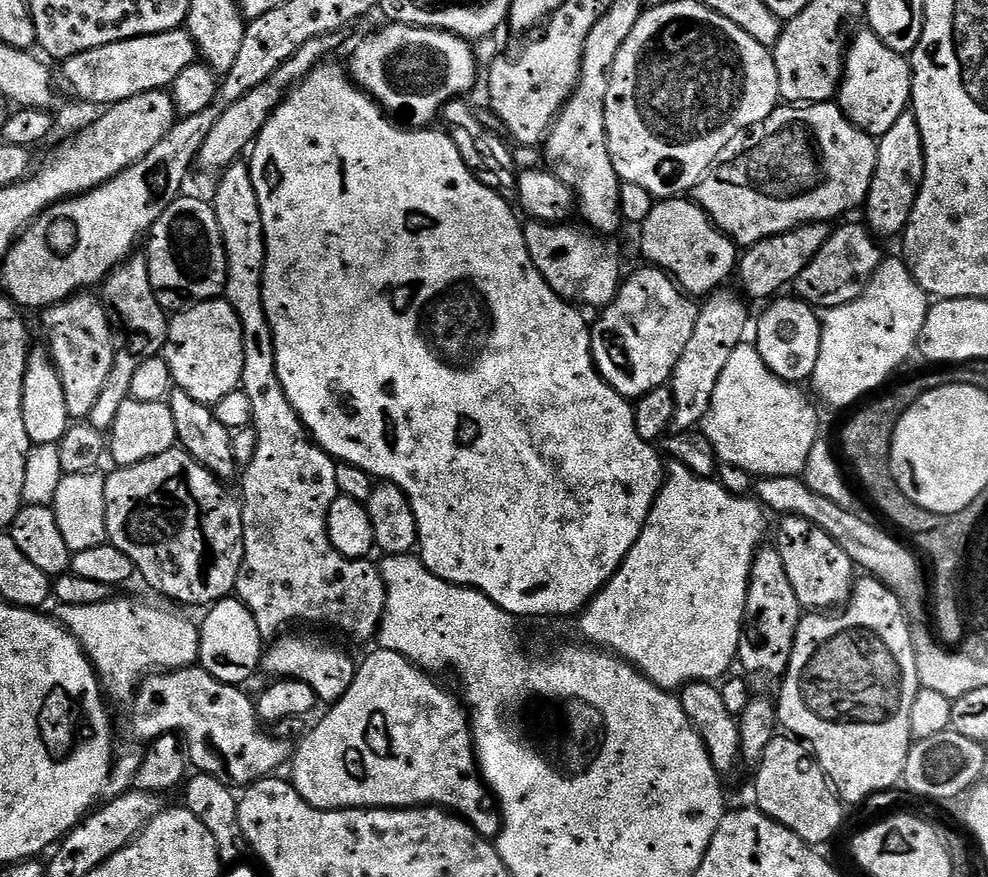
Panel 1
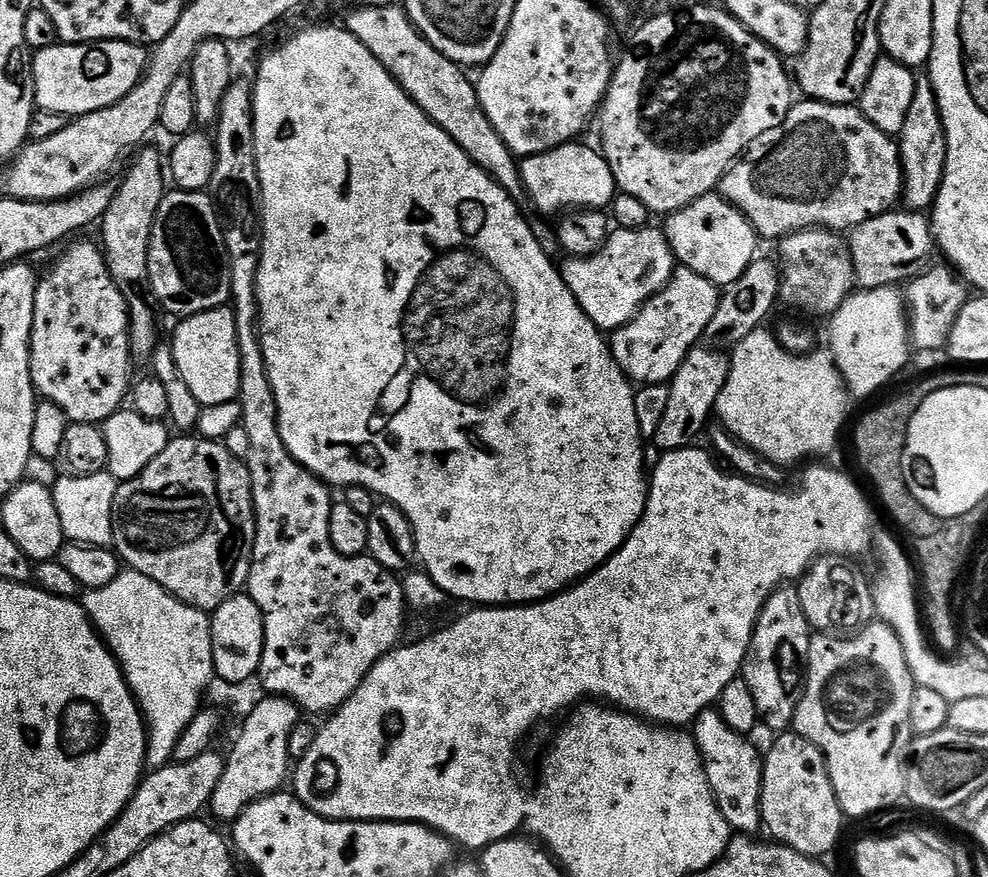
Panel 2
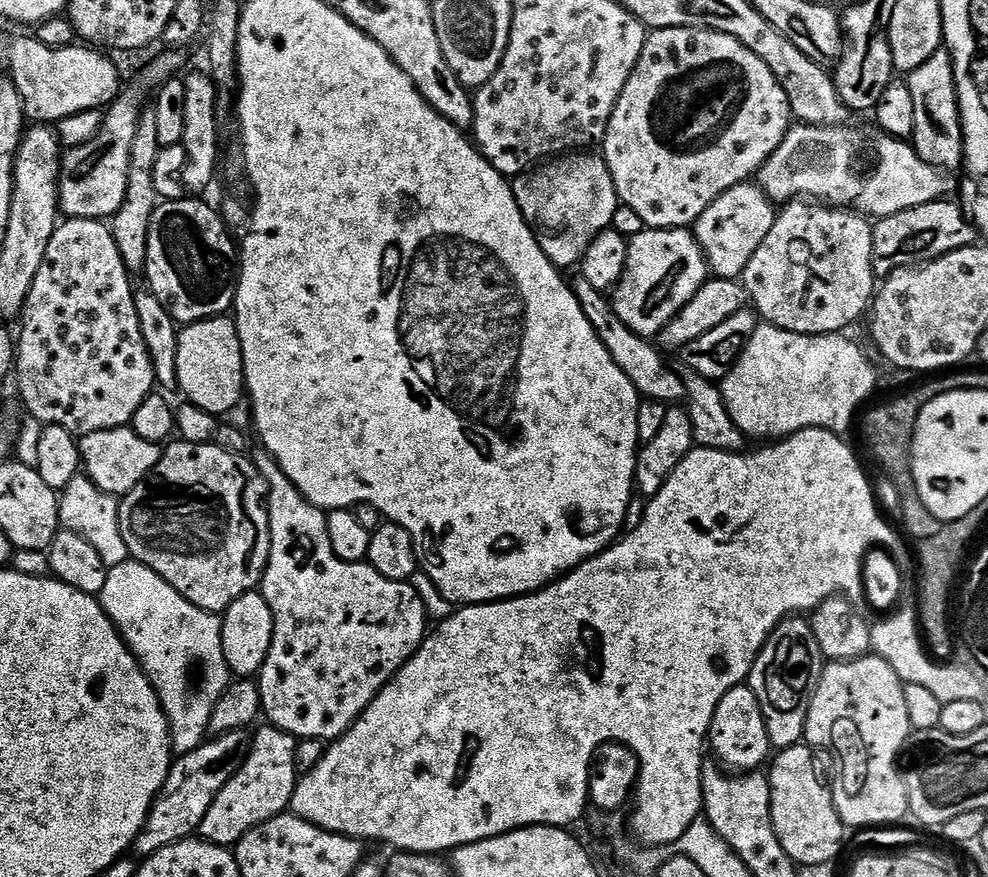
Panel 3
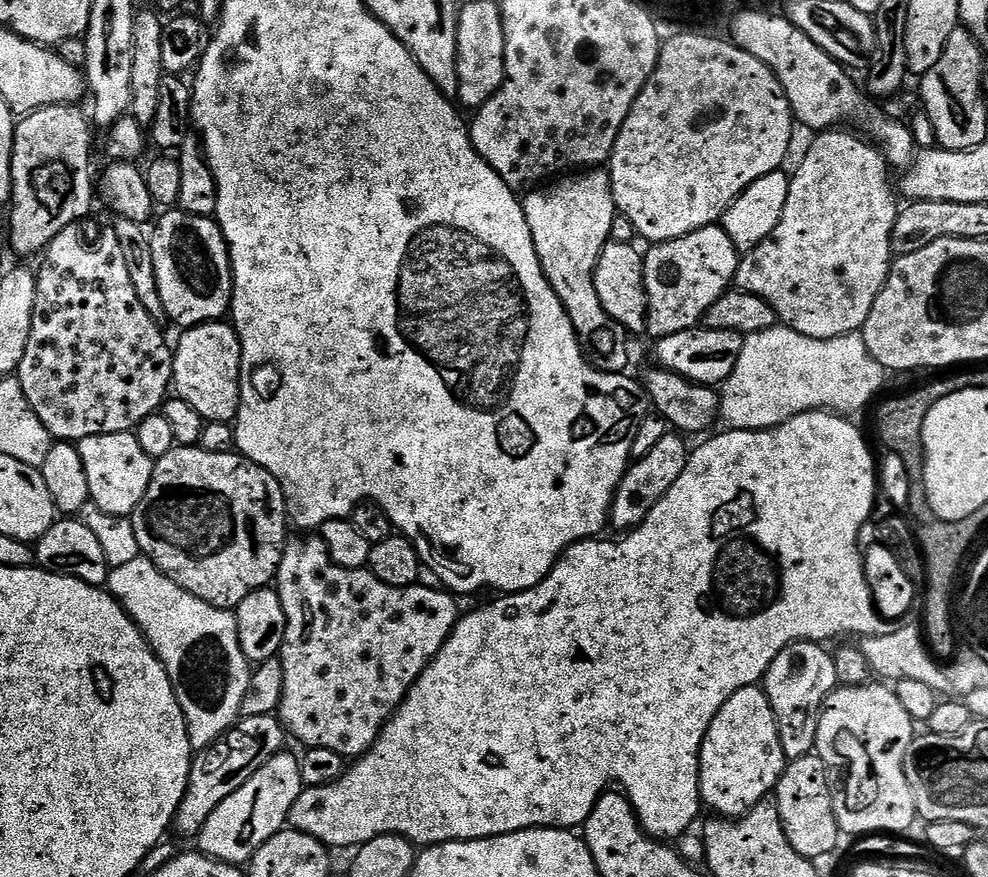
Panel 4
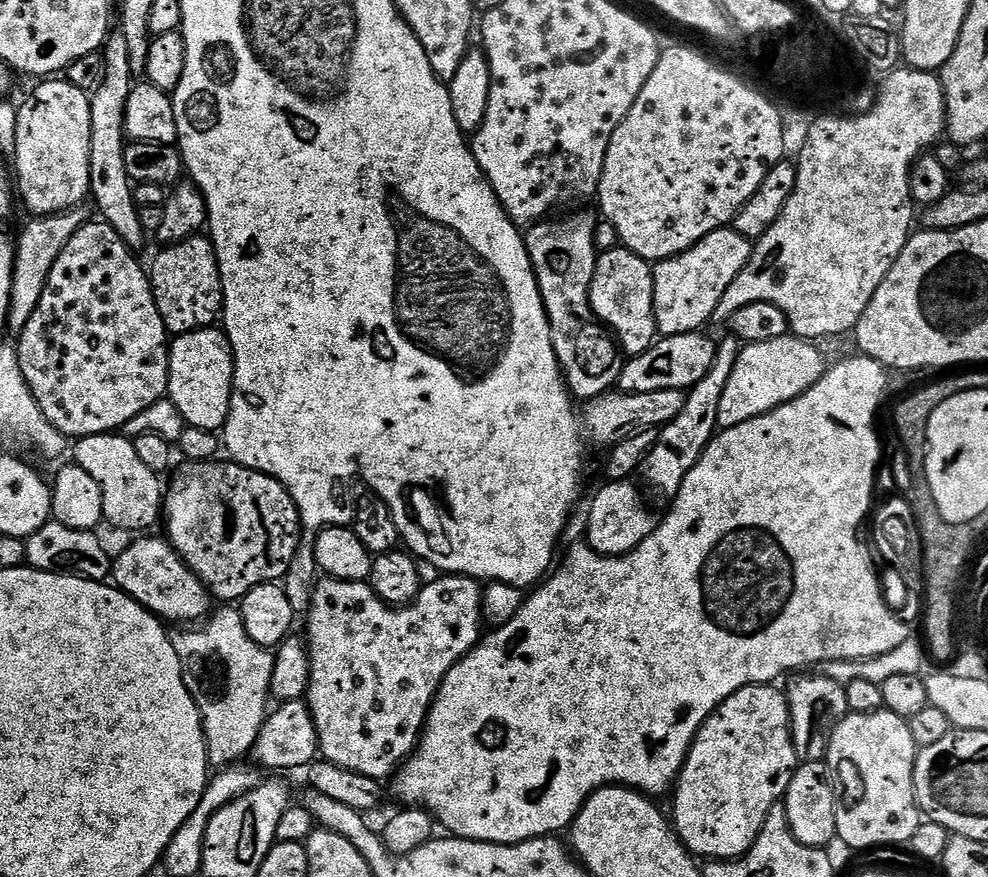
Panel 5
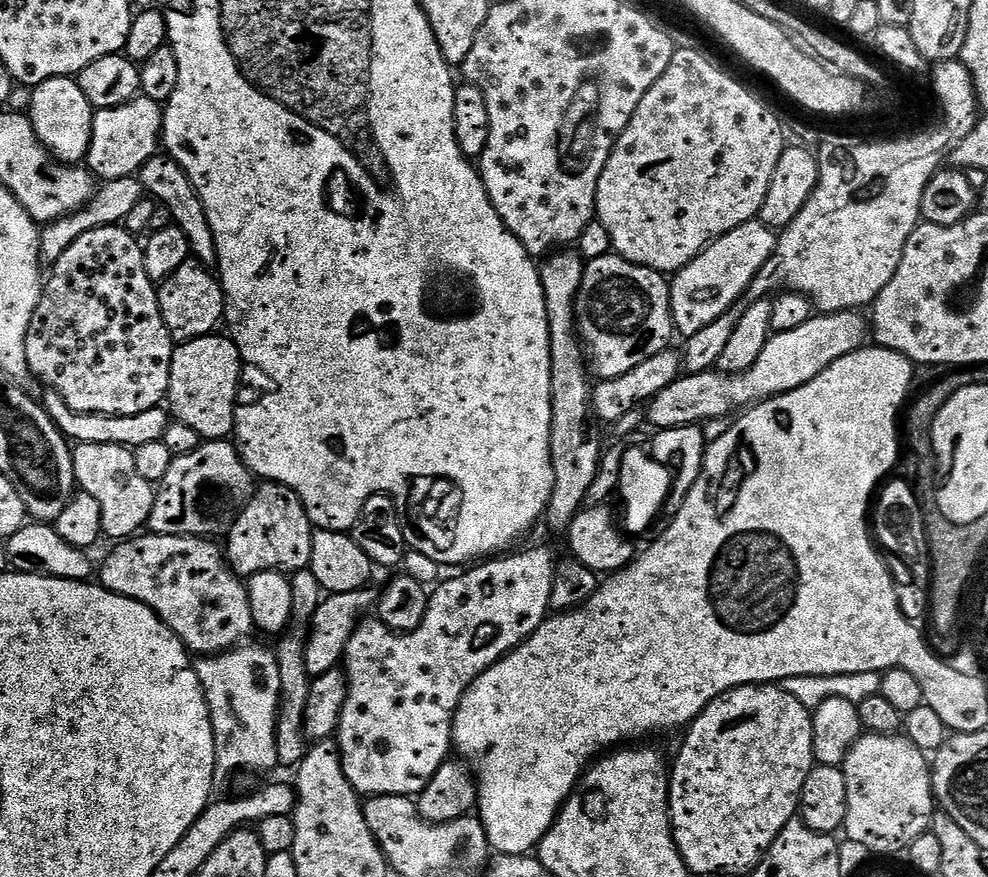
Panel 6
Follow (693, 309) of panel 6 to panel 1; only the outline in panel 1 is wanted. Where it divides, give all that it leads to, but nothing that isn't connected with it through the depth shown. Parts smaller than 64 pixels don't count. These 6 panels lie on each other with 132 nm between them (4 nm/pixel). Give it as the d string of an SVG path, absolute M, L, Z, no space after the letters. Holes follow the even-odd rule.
M529 219L524 224L526 250L530 250L530 258L534 258L538 274L542 274L542 278L546 278L548 285L564 300L603 310L615 298L622 283L620 252L614 245L607 244L603 235L579 232L568 226L564 222L544 224L541 220Z

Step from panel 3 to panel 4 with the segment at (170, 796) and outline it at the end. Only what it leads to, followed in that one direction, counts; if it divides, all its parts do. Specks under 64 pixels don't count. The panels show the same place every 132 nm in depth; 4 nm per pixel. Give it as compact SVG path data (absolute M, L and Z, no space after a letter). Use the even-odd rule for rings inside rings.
M275 715L246 717L232 725L224 735L210 746L199 749L192 757L190 776L186 792L176 810L175 831L184 836L199 837L206 818L214 814L218 802L226 802L238 786L242 786L270 758L274 758L285 747L286 733L283 724Z

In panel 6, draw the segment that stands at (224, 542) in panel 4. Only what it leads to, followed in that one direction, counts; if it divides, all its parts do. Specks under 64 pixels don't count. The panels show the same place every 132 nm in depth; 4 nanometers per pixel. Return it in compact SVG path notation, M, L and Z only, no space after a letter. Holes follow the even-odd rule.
M261 483L252 493L252 501L240 511L240 517L226 534L228 565L241 578L259 572L303 572L310 565L313 531L312 520L294 490L281 484Z

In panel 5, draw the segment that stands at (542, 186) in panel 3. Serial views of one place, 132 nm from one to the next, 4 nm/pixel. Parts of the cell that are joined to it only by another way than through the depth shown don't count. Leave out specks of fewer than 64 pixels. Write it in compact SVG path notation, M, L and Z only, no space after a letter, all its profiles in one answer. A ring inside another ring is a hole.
M580 212L565 220L545 219L527 229L528 257L536 271L544 309L550 322L554 352L564 372L568 391L577 401L587 402L617 387L626 360L613 333L592 312L590 286L596 269L594 230L597 217Z

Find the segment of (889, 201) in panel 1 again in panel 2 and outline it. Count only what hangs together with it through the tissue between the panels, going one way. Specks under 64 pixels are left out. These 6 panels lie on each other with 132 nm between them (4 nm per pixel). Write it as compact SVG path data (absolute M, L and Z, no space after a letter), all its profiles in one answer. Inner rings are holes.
M926 78L916 81L914 102L906 113L906 122L898 134L900 152L900 173L904 175L902 204L907 211L927 213L940 189L942 174L946 164L946 140L944 127L940 121L940 111L936 106L936 95L932 83Z

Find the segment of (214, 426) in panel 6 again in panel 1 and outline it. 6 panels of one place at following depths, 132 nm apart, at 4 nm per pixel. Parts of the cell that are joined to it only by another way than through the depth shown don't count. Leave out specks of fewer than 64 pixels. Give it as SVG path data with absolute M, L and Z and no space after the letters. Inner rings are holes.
M217 298L177 312L171 317L163 358L170 366L173 385L198 402L214 406L240 388L242 326L227 299Z

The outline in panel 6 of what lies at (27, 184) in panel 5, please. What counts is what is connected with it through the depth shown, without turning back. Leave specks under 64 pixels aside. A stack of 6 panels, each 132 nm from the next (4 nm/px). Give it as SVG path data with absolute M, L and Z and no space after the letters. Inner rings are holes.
M71 76L50 78L32 88L30 117L37 137L49 152L66 164L79 165L92 141L94 109Z

